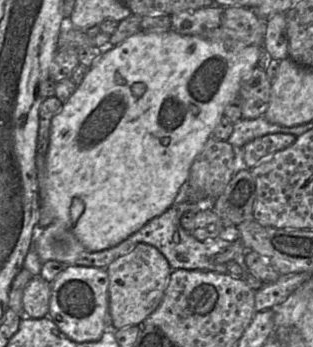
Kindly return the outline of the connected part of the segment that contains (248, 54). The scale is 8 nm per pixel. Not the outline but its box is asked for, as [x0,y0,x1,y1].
[42,30,260,251]

